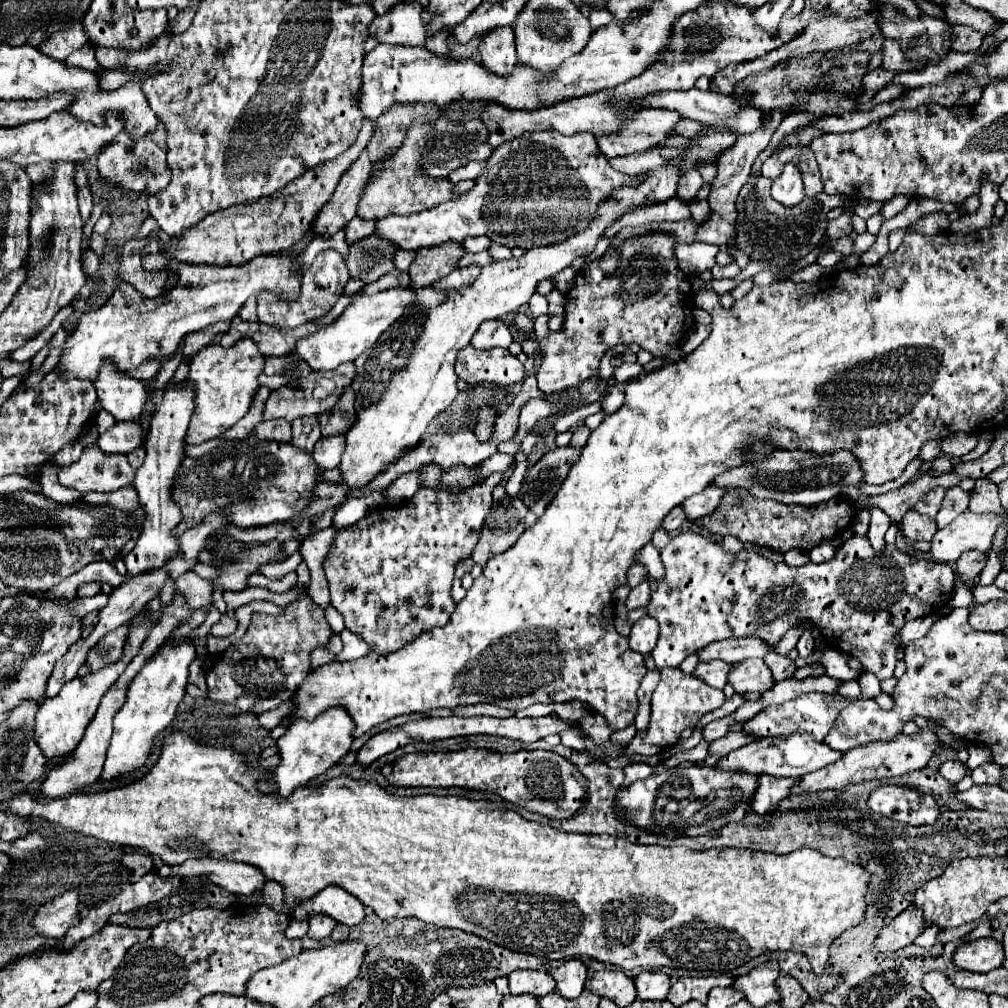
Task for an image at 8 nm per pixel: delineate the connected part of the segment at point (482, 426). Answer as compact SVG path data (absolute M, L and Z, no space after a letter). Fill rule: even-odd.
M484 405L484 407L478 411L474 435L476 435L476 439L478 439L480 443L486 443L486 441L492 439L494 425L496 425L496 417L498 417L498 411L496 411L496 407L492 407L492 405Z

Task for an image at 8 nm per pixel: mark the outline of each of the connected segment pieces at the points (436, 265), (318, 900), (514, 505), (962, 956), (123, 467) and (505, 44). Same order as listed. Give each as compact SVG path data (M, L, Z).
M444 243L430 249L416 251L416 259L410 265L410 287L414 291L428 287L436 283L438 279L444 279L456 269L458 259L464 255L464 247L454 243Z
M326 887L322 893L318 893L314 899L298 905L292 913L294 919L308 919L314 915L328 915L336 923L344 925L358 925L364 919L364 905L354 899L348 891L342 891L338 887Z
M504 495L502 501L494 501L490 513L484 519L480 539L472 553L474 563L484 567L490 557L510 549L526 529L526 513L528 507L522 503L520 497Z
M974 939L962 943L952 957L956 969L978 971L978 973L986 973L1002 965L1002 961L1004 961L1004 951L996 939Z
M96 443L84 449L76 463L60 469L60 485L80 493L112 493L134 485L134 477L136 471L130 467L126 455L104 453Z
M500 27L486 33L480 43L480 55L482 55L480 63L482 67L486 67L488 73L498 77L510 75L518 65L514 31L510 27Z

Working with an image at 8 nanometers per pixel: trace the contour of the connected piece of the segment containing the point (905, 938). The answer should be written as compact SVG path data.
M910 905L890 925L886 925L882 929L882 935L878 935L874 949L876 951L898 951L898 949L910 945L926 929L928 927L926 927L922 909Z

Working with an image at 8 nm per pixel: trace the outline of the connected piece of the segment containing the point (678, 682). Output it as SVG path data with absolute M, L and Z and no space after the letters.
M666 667L666 671L662 671L662 679L652 695L652 715L650 715L650 727L644 733L636 733L636 737L628 743L628 745L614 745L612 741L608 741L606 745L594 745L592 739L586 735L586 751L590 755L610 755L616 757L620 753L626 755L658 755L664 747L674 745L680 739L680 733L686 727L696 727L698 719L708 713L718 709L724 703L724 693L720 689L714 687L706 687L706 683L702 683L700 679L694 679L694 675L690 673L682 673L678 667Z

